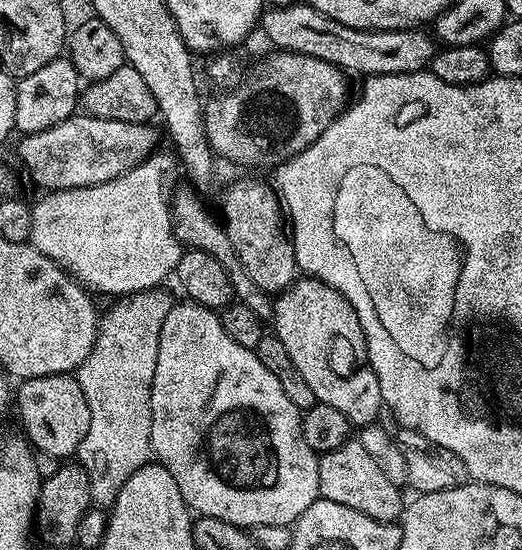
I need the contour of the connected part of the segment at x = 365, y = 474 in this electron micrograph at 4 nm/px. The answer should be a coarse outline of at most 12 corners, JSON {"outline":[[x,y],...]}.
{"outline":[[359,441],[318,458],[320,498],[397,523],[402,488]]}

